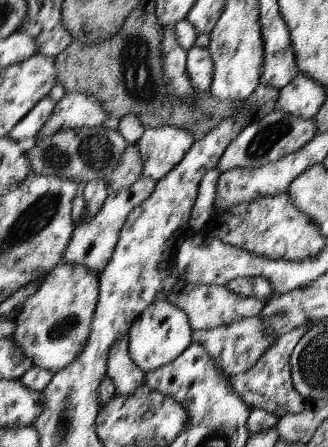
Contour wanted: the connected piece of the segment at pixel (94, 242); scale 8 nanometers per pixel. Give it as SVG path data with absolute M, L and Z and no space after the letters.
M141 175L130 188L118 192L110 191L98 214L89 222L83 222L74 228L71 241L64 253L65 263L80 264L93 272L103 271L115 251L121 228L127 216L132 209L149 199L155 188L154 179Z

